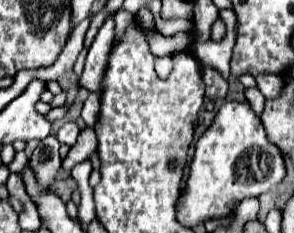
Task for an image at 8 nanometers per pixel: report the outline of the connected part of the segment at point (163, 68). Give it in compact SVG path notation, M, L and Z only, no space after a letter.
M164 55L164 57L156 57L156 73L160 79L166 79L172 71L172 65L174 65L174 59L170 55Z

